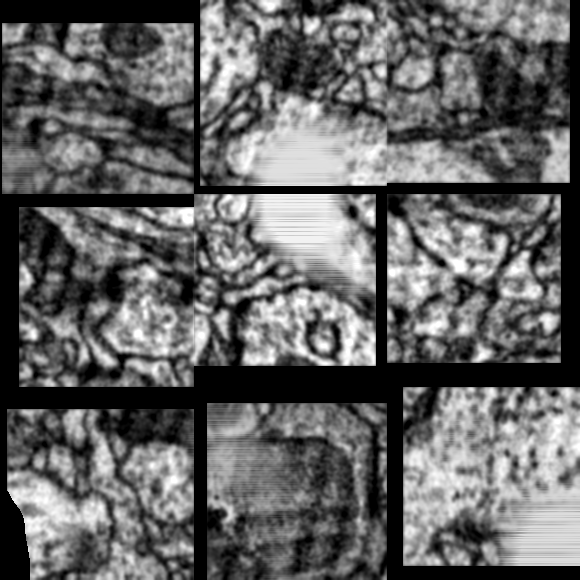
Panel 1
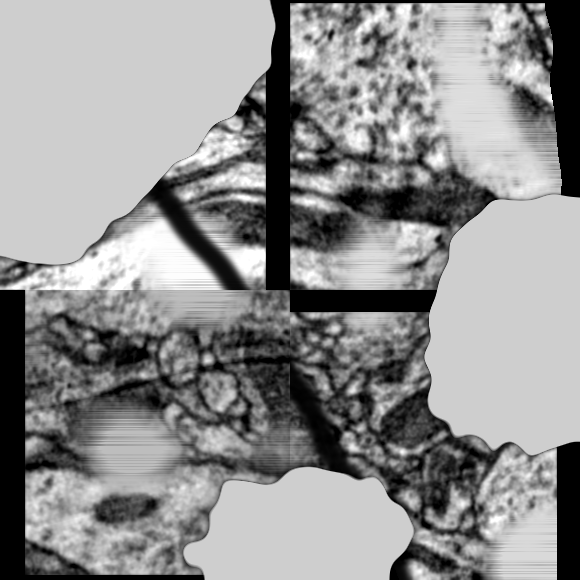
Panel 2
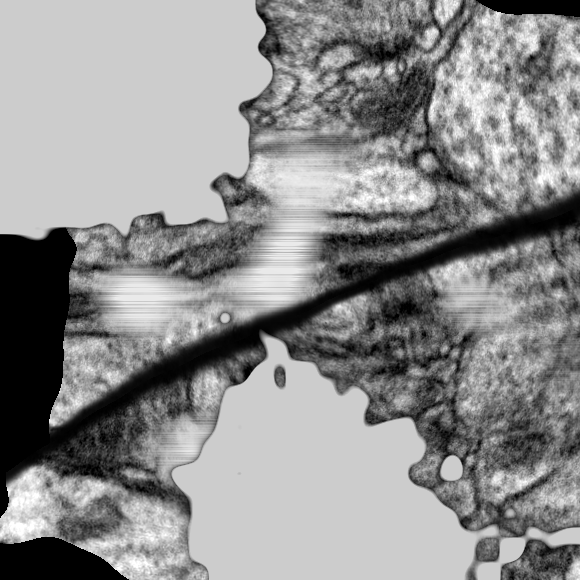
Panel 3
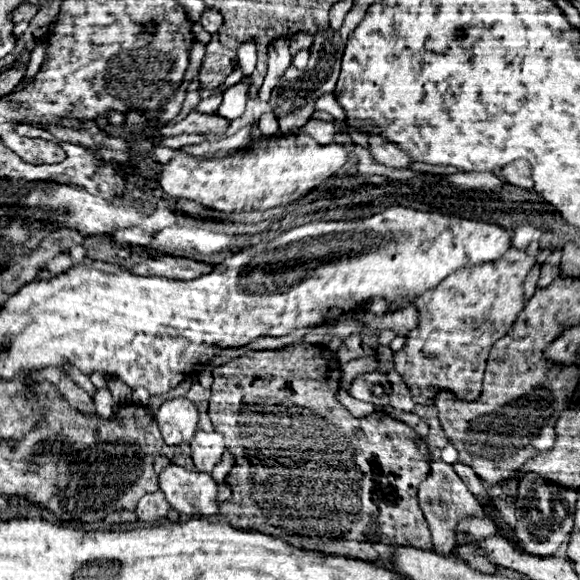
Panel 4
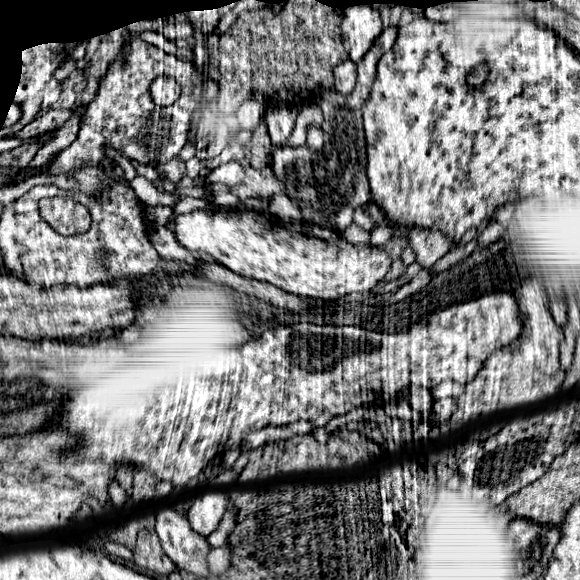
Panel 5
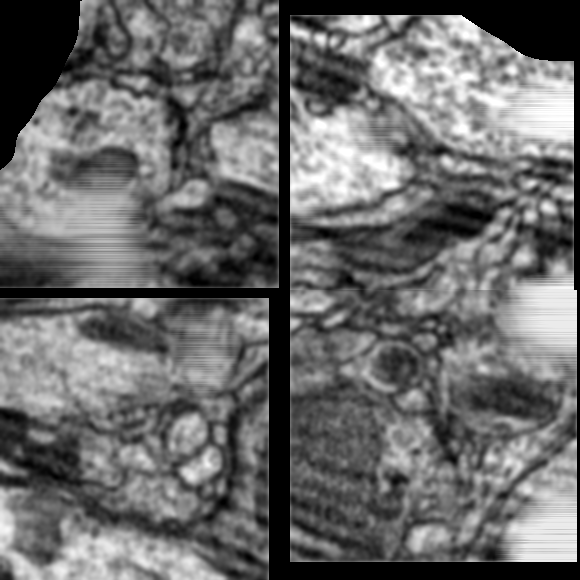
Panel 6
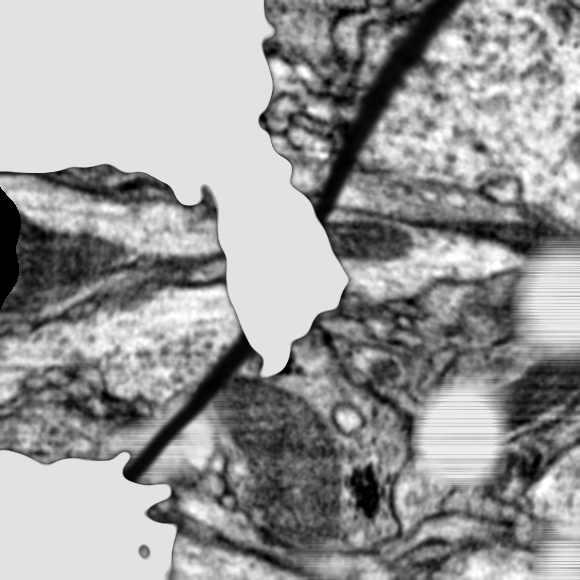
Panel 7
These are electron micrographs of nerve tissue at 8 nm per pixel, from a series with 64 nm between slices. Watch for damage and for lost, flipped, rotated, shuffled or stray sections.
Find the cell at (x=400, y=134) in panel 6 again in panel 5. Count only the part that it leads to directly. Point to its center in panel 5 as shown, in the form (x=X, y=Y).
(x=380, y=235)

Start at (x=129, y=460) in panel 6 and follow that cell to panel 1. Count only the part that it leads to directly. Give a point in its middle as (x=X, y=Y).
(x=414, y=73)

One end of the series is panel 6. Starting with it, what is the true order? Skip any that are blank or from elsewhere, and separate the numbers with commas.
6, 1, 3, 5, 4, 2, 7

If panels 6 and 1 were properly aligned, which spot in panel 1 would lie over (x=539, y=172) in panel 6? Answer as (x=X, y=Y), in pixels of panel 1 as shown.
(x=479, y=536)

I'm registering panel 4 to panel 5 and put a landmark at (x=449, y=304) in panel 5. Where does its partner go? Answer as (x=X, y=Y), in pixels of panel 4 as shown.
(x=419, y=208)

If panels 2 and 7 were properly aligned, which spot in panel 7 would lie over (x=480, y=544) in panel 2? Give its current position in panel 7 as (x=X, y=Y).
(x=536, y=534)

